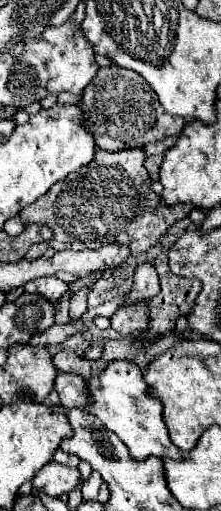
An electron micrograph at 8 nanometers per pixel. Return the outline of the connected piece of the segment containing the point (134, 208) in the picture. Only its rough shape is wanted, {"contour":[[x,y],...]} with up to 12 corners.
{"contour":[[142,149],[92,163],[22,209],[56,251],[144,253],[192,205],[158,207]]}

